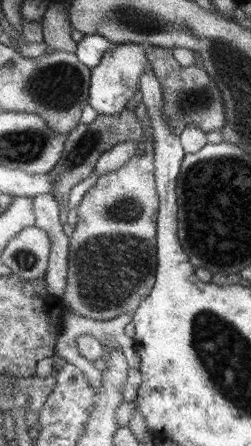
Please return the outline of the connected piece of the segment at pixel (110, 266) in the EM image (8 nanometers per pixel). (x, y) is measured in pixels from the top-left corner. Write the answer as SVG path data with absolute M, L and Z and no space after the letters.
M148 150L148 154L136 155L136 164L131 159L128 164L121 166L119 169L104 173L98 177L94 186L88 190L84 195L82 203L77 207L78 220L75 224L75 229L69 240L69 255L68 255L68 276L66 281L66 288L60 301L69 307L71 312L84 318L91 318L92 320L110 320L116 318L121 314L131 312L133 315L135 310L142 304L143 299L150 296L151 290L156 282L156 273L158 268L158 253L157 253L157 219L158 210L160 207L160 200L157 191L157 184L155 181L155 153Z

